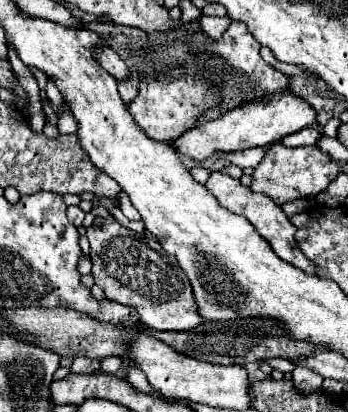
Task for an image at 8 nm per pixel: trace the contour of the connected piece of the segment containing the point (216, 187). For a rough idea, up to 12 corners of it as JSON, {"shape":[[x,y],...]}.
{"shape":[[211,172],[205,188],[243,214],[281,260],[315,274],[271,198]]}

